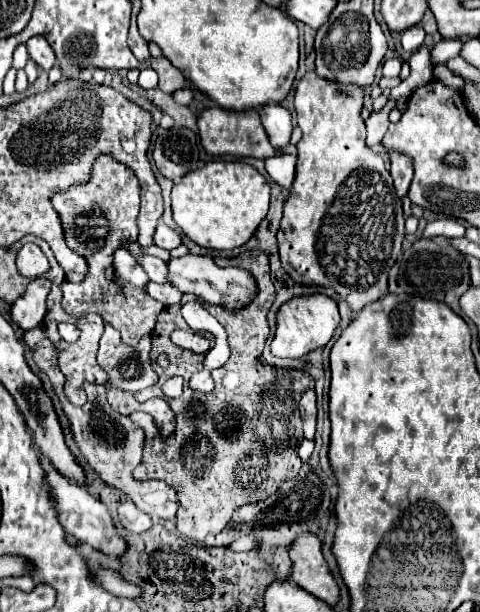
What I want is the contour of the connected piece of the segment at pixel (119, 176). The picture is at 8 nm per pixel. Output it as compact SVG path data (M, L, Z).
M102 155L96 165L92 179L86 185L76 185L64 193L52 195L52 205L60 213L66 243L70 249L80 253L88 263L88 275L78 285L62 285L64 293L64 309L72 317L82 317L88 299L88 287L92 289L92 309L106 323L120 331L122 341L128 345L138 345L138 341L152 333L158 313L164 309L162 303L154 301L144 289L132 289L130 285L116 285L116 273L112 269L112 253L124 245L124 241L136 241L138 227L138 205L140 205L140 183L136 175L126 167Z

